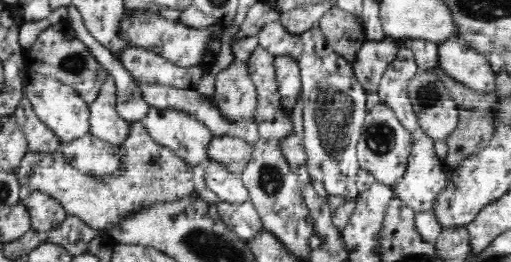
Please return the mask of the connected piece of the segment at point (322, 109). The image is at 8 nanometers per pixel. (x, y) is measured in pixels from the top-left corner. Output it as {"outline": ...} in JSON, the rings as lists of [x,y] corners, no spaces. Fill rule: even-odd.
{"outline":[[[280,21],[265,26],[258,38],[273,57],[289,57],[298,64],[303,82],[304,146],[307,170],[323,182],[328,195],[341,196],[341,205],[358,198],[357,146],[365,123],[365,91],[359,87],[351,63],[334,51],[319,29],[293,33]]]}

